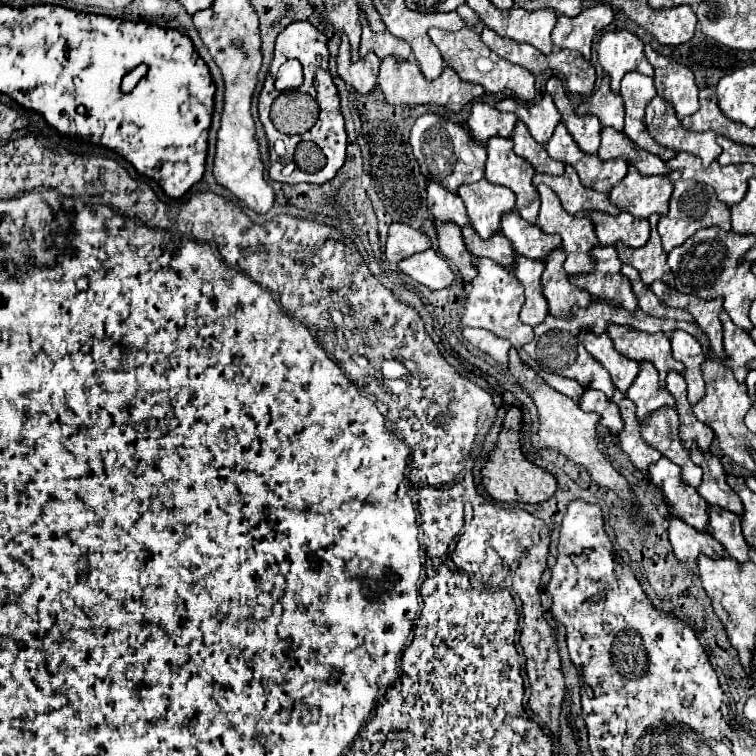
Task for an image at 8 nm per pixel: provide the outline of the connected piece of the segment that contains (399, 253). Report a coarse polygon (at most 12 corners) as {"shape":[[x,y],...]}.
{"shape":[[391,224],[385,248],[389,262],[399,262],[431,248],[423,232]]}

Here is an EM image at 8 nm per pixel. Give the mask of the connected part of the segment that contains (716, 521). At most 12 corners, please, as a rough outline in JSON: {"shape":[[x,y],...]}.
{"shape":[[709,506],[709,532],[727,556],[749,560],[741,518]]}

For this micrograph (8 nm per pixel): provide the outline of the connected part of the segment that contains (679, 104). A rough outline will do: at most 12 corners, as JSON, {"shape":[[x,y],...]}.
{"shape":[[649,44],[657,94],[677,118],[699,110],[693,72]]}

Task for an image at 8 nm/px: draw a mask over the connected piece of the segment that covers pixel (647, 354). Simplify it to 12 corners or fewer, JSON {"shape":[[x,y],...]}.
{"shape":[[609,324],[607,334],[623,356],[651,362],[661,386],[669,370],[685,370],[671,356],[665,334]]}

